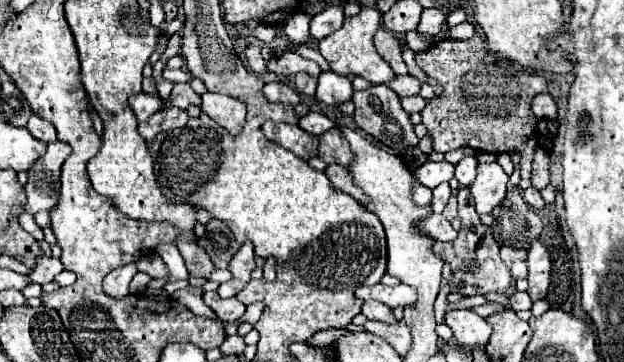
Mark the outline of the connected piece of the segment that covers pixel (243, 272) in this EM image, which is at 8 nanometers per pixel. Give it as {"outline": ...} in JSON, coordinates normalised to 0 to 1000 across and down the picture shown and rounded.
{"outline":[[[391,669],[385,680],[385,691],[372,707],[369,718],[369,735],[365,746],[372,751],[372,768],[359,785],[353,785],[349,796],[349,812],[356,823],[369,823],[369,818],[378,818],[391,790],[394,790],[394,773],[401,773],[401,751],[410,740],[407,729],[407,680],[404,669]]]}

